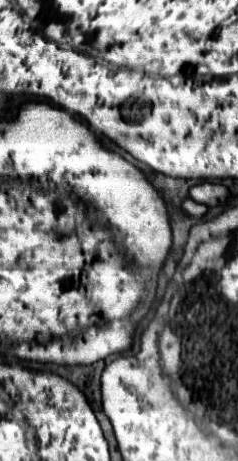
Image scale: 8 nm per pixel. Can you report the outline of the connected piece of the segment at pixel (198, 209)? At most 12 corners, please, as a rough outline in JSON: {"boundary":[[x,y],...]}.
{"boundary":[[193,199],[183,201],[183,211],[199,219],[207,213],[207,207]]}

